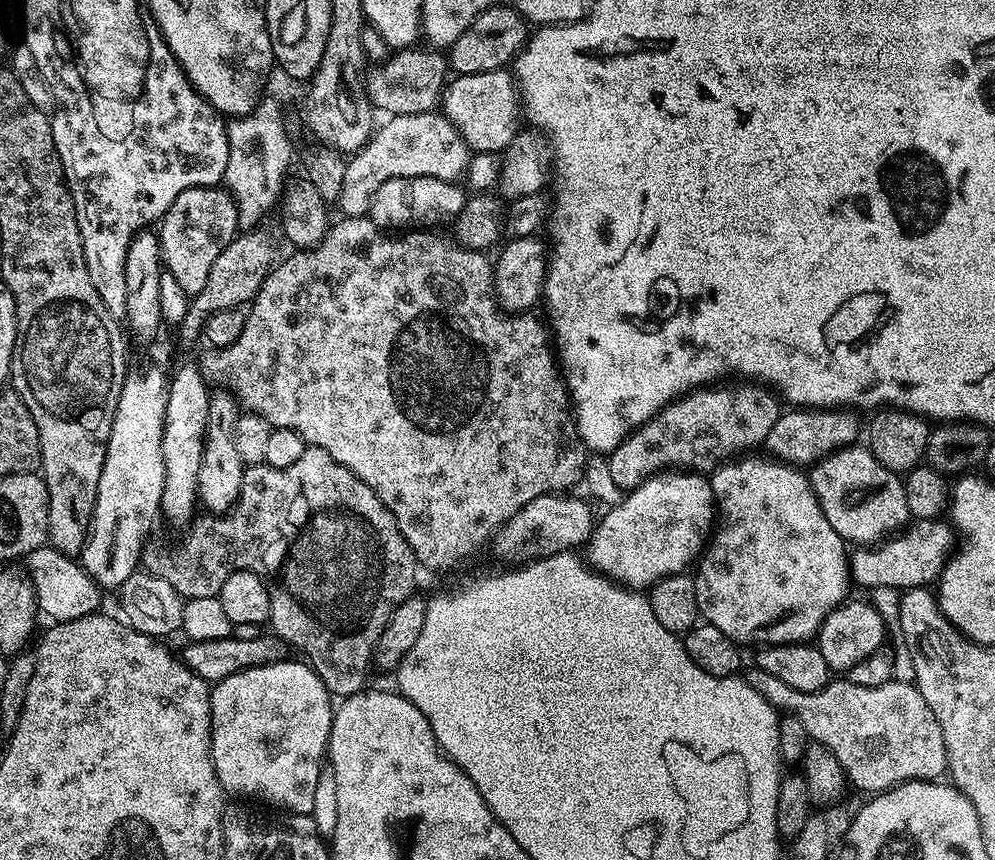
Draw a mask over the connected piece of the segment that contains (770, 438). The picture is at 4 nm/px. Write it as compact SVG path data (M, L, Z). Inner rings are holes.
M792 406L781 411L778 422L770 430L763 443L769 448L773 457L779 458L785 464L793 466L811 466L824 456L857 443L862 436L862 420L855 416L855 411L844 406L830 408L805 408ZM853 412L853 413L852 413ZM805 464L805 465L804 465Z

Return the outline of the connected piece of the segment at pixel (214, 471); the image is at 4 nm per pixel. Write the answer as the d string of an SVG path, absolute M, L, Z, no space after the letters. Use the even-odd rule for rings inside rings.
M213 391L208 397L204 453L202 454L202 466L196 475L199 501L202 504L204 502L205 506L208 507L205 509L214 514L222 514L236 503L244 485L244 470L246 467L237 444L237 424L241 420L242 412L238 407L236 396L231 391L224 391L226 392Z

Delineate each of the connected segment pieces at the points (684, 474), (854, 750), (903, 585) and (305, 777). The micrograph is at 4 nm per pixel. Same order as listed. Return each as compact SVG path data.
M665 470L663 472L657 472L656 475L650 477L649 480L638 485L637 488L631 489L631 491L629 491L619 503L611 505L611 507L607 509L607 512L608 514L605 517L601 517L595 532L592 533L590 549L592 548L593 561L591 560L591 563L595 565L598 572L605 574L609 579L615 580L616 583L622 584L626 588L633 590L648 590L662 578L681 575L681 573L687 569L684 567L686 567L692 559L693 563L693 561L695 561L697 557L703 553L706 545L709 543L710 533L714 528L714 501L712 498L712 485L707 475L701 474L695 470Z
M759 670L753 671L753 673L753 676L750 676L752 688L754 690L758 690L758 694L762 694L762 698L766 698L766 702L770 702L773 708L779 710L781 713L791 714L798 717L802 722L802 726L806 726L809 741L821 743L822 746L826 746L826 749L830 750L830 752L834 754L834 758L836 758L844 768L847 783L851 785L851 787L853 784L854 787L861 788L862 791L868 792L867 794L876 794L879 793L882 788L882 785L876 781L879 776L881 782L884 783L884 786L888 786L891 784L902 784L905 783L905 781L910 780L930 780L936 782L943 777L940 775L945 775L945 773L948 772L948 742L942 734L942 726L940 725L941 720L934 718L934 710L930 710L930 706L926 706L926 698L922 698L922 694L920 692L915 690L900 690L898 691L900 693L896 693L895 690L897 691L897 689L895 687L885 686L879 689L878 696L880 696L880 701L877 702L876 708L870 709L864 716L864 696L872 696L874 692L874 689L870 686L858 686L846 678L840 678L840 680L833 679L825 686L825 688L818 690L817 692L799 692L798 690L794 690L794 686L786 686L786 682L782 682L778 678L774 678L770 674L766 674Z
M936 518L913 521L877 546L853 549L849 555L849 577L855 585L857 583L865 590L876 587L894 587L899 592L918 590L939 579L953 546L954 532L949 523L942 523L942 520Z
M285 658L277 660L274 664L258 666L250 670L242 670L225 680L215 681L211 689L212 694L212 761L214 770L218 774L218 782L224 787L225 793L234 795L236 798L247 798L252 800L265 800L268 804L273 804L273 809L283 810L285 813L294 816L311 816L314 810L314 792L318 784L319 776L322 771L322 765L325 763L328 750L328 739L332 734L332 717L334 715L334 696L328 691L322 678L319 677L312 666L307 663Z

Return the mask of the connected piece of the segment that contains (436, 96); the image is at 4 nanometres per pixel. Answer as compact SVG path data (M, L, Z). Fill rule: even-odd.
M418 47L399 49L381 68L373 70L369 80L367 77L366 91L373 109L380 112L382 110L384 114L405 116L406 114L422 114L433 111L441 103L446 81L450 76L449 61L446 59L445 53L435 47Z

